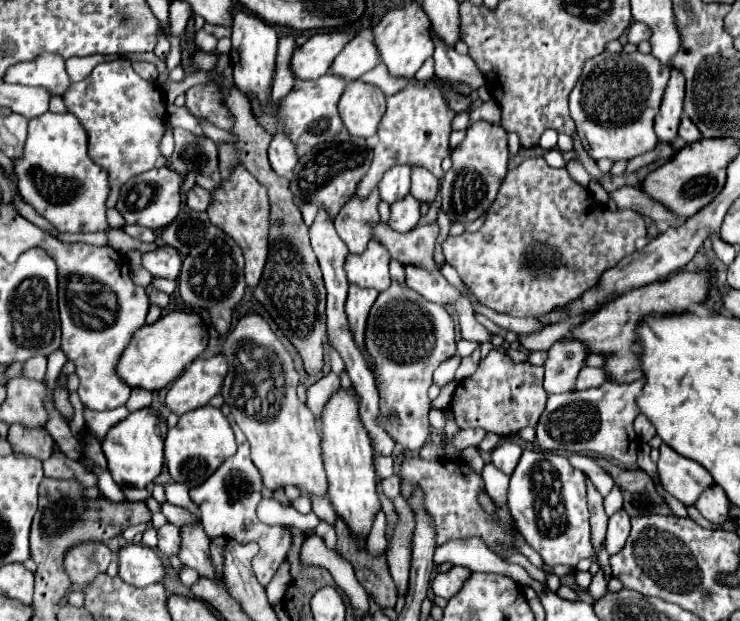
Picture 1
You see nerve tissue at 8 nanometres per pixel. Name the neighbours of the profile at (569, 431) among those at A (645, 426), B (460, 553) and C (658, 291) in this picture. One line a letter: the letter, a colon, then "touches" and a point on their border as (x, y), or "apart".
A: touches (634, 430)
B: apart
C: touches (624, 382)

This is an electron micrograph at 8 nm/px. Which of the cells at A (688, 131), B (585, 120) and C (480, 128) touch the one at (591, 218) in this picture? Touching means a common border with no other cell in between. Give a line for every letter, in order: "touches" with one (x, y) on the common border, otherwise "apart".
A: apart
B: apart
C: touches (498, 192)

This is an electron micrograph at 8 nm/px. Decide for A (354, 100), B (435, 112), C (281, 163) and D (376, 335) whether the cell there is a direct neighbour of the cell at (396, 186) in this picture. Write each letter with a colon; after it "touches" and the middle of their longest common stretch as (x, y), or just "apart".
A: apart
B: touches (391, 168)
C: apart
D: apart

